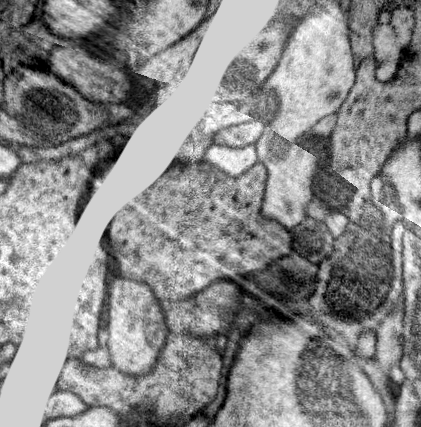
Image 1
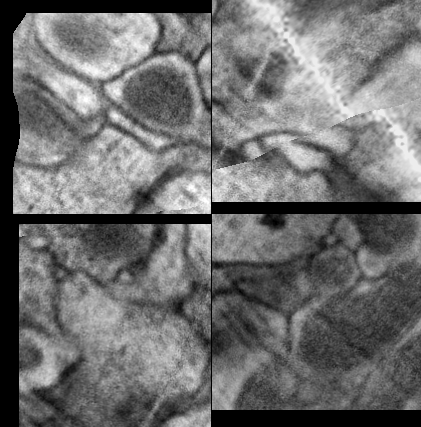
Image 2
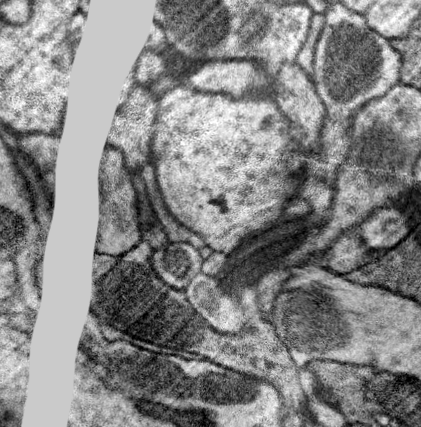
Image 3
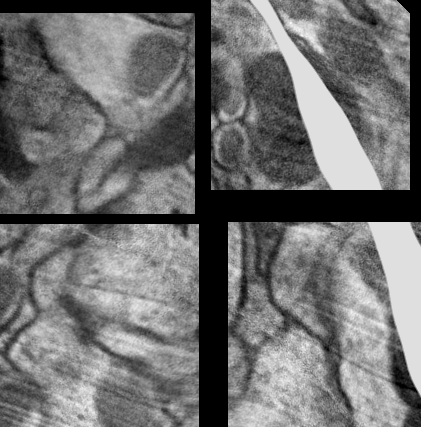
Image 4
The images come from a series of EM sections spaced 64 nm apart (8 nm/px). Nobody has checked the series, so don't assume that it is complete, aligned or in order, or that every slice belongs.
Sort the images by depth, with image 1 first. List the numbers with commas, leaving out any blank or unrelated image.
1, 2, 4, 3

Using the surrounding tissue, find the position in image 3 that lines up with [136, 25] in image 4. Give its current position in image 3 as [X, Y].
[346, 354]

